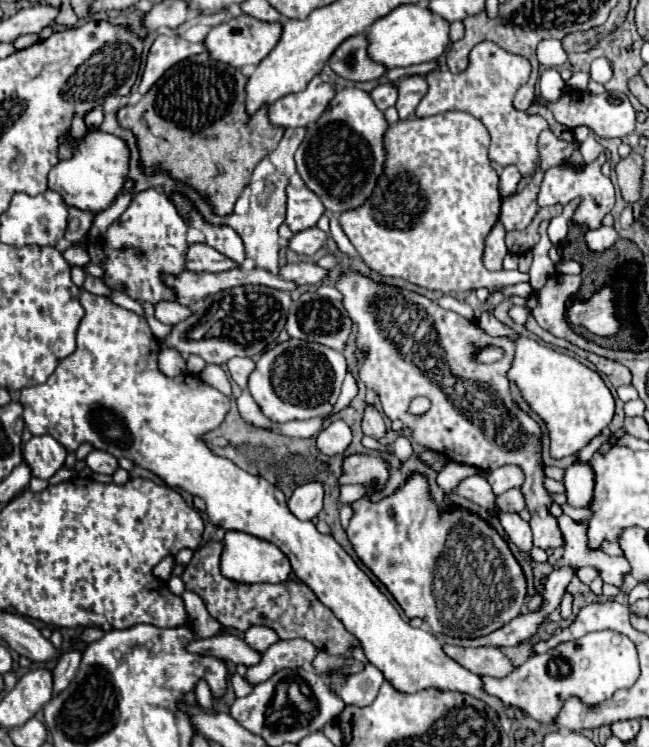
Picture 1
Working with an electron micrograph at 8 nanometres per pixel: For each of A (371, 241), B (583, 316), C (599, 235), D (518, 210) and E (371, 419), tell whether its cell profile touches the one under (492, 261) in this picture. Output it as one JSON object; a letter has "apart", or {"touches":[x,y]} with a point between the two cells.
{"A":{"touches":[483,250]},"B":"apart","C":"apart","D":{"touches":[503,225]},"E":"apart"}

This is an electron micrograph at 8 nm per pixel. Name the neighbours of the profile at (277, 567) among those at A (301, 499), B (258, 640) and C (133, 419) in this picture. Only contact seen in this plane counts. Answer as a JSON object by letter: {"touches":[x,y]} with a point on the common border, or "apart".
{"A":"apart","B":"apart","C":{"touches":[267,541]}}

